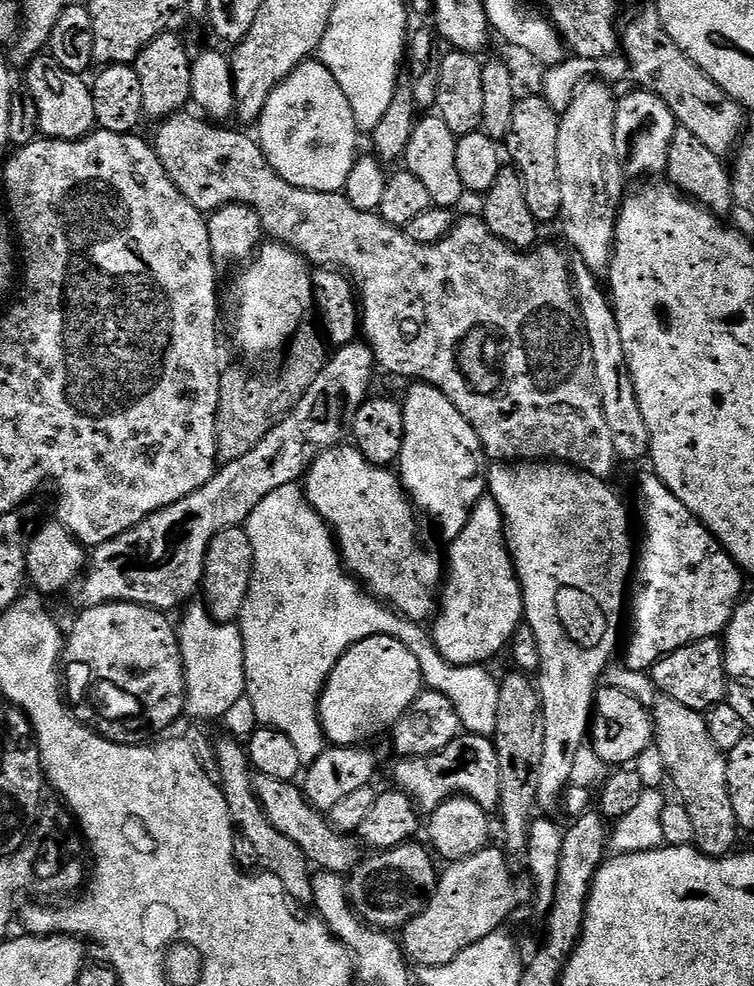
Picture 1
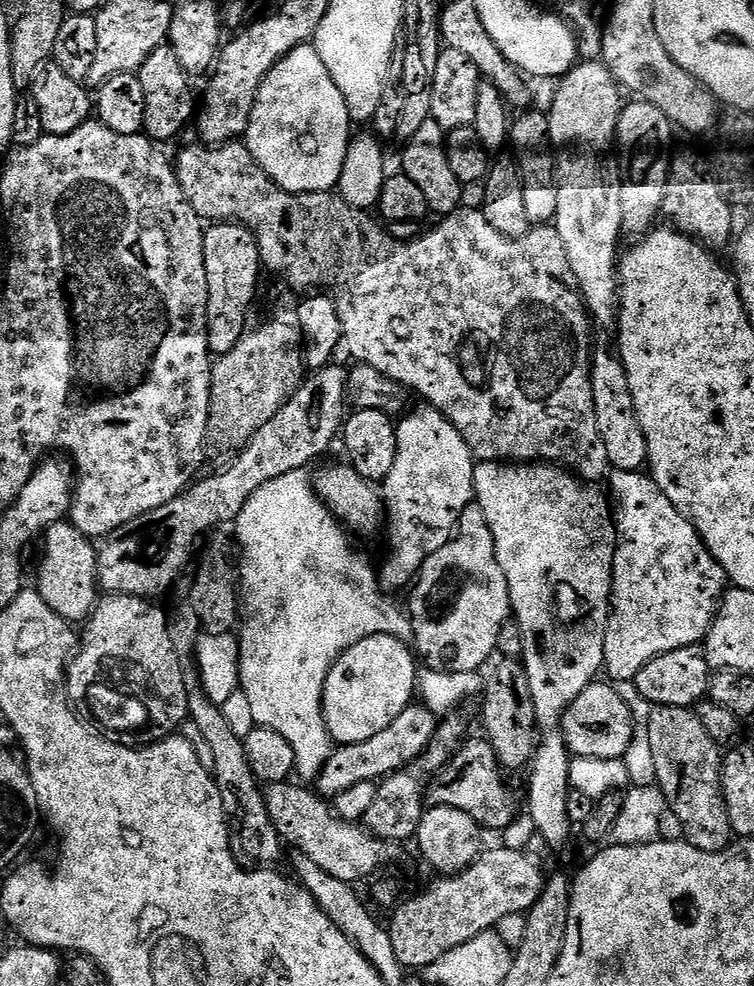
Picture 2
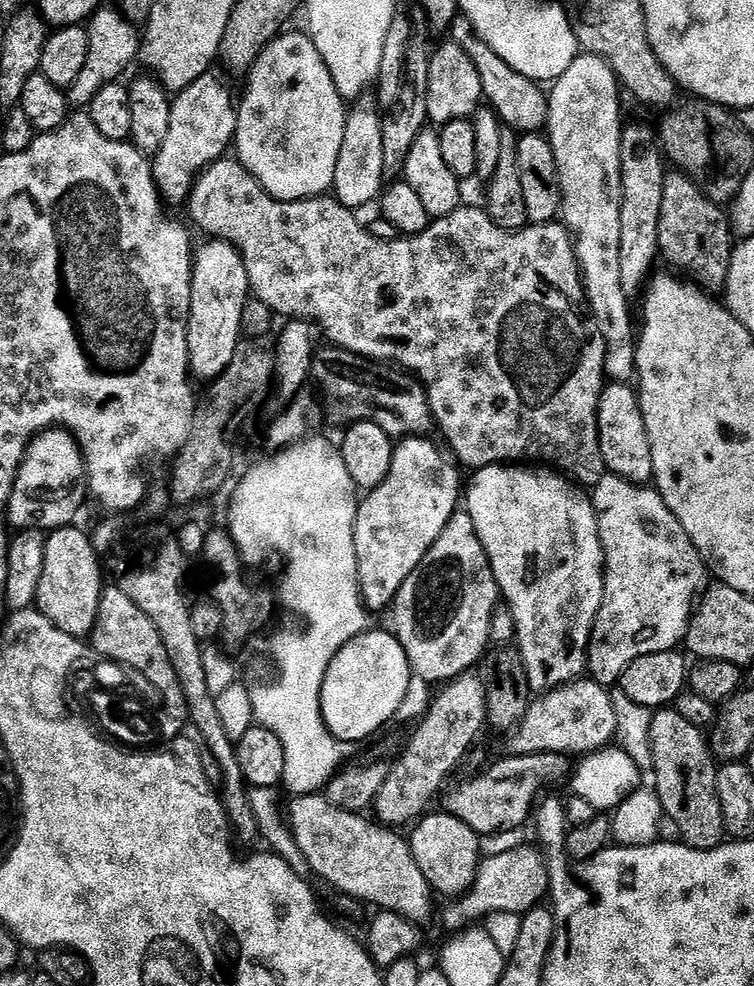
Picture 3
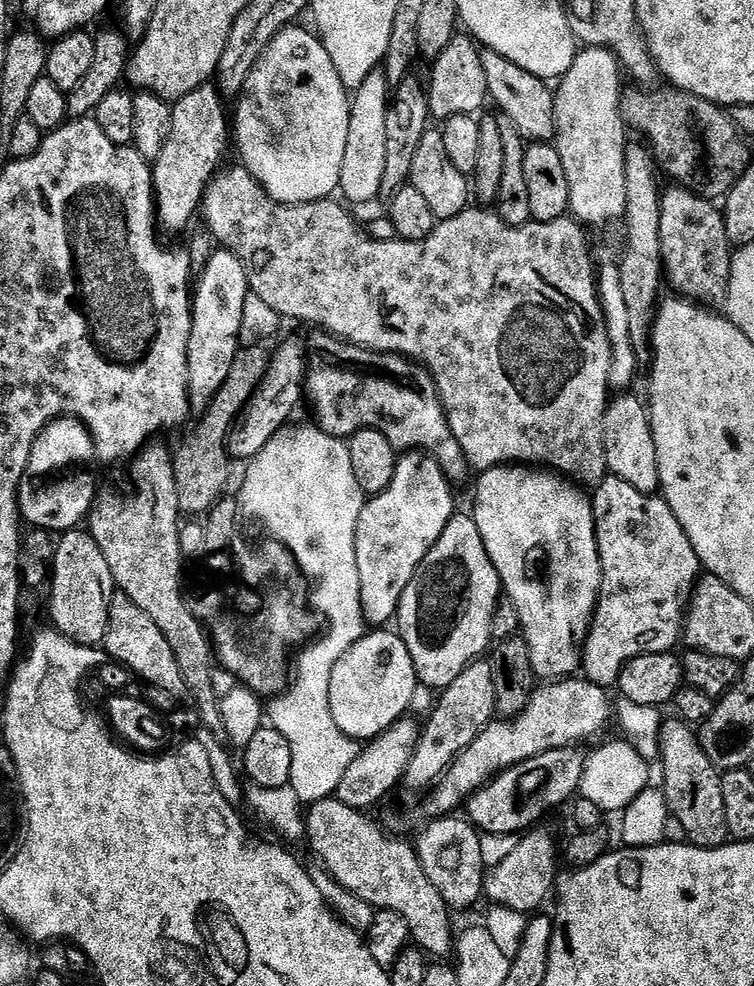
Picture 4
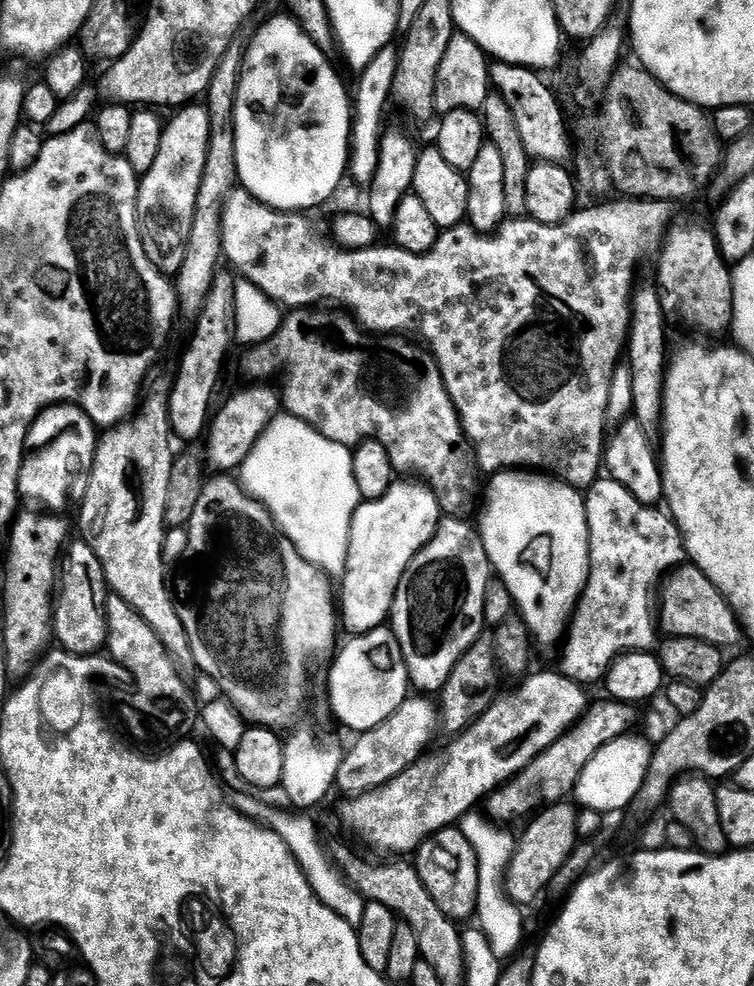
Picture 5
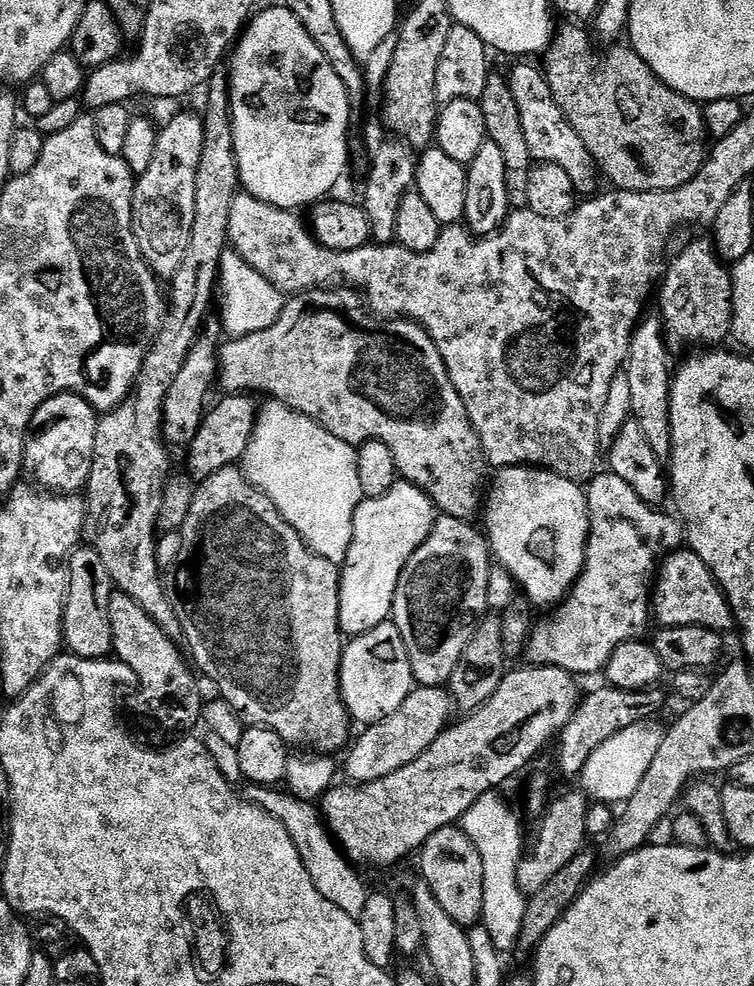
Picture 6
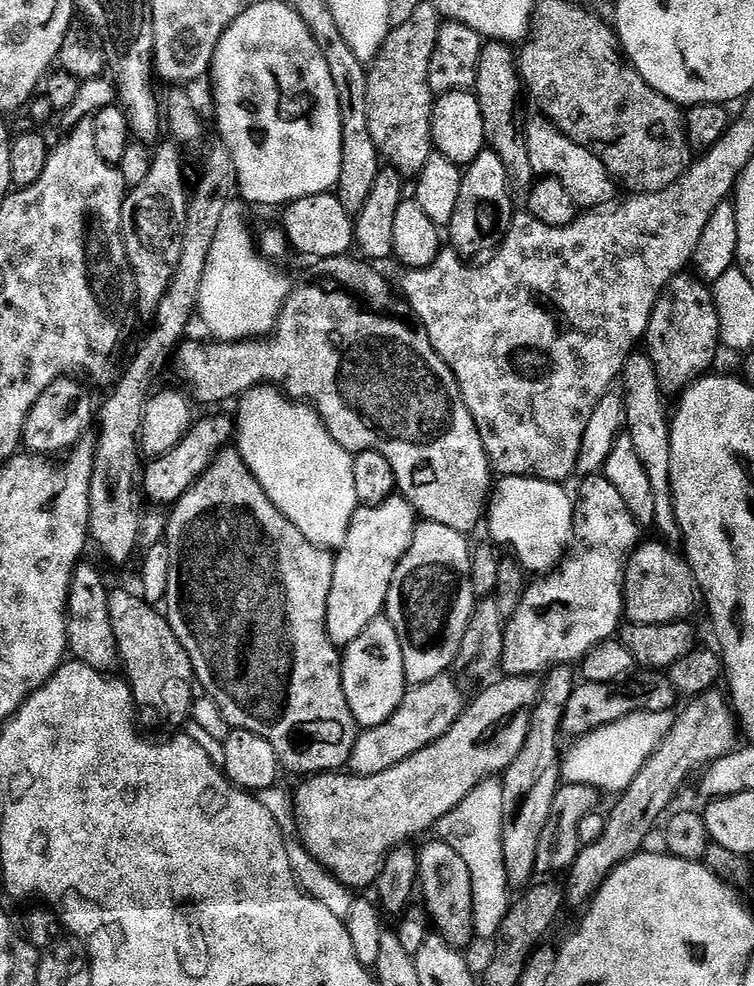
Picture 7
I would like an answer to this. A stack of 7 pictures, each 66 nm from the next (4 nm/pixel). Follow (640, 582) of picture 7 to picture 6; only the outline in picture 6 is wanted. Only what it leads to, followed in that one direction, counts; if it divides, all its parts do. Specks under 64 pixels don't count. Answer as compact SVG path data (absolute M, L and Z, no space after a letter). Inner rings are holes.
M676 550L663 557L654 580L654 595L650 600L654 620L661 629L672 627L709 628L721 634L733 627L732 608L724 597L724 591L712 577L711 570L691 550Z

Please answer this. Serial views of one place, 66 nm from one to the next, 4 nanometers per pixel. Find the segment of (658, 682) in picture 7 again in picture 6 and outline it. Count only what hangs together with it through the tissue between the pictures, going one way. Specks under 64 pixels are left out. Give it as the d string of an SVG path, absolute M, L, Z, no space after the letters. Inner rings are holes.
M611 686L596 688L588 697L577 703L570 722L561 730L558 737L560 749L556 752L556 760L560 763L560 772L564 776L579 777L581 770L586 766L590 754L602 746L614 734L626 730L635 724L643 724L664 704L664 696L659 687L653 686L642 692L634 690L622 690Z

